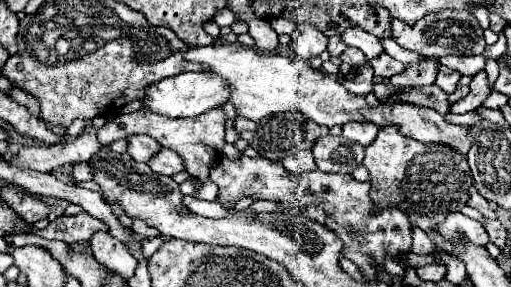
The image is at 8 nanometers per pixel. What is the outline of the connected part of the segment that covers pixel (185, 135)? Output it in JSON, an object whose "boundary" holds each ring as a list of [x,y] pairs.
{"boundary":[[[139,109],[135,113],[129,115],[117,115],[111,123],[105,123],[97,137],[103,145],[109,145],[115,139],[121,137],[129,137],[129,135],[149,135],[155,141],[161,143],[161,147],[167,147],[175,153],[179,153],[185,161],[185,169],[187,173],[191,173],[193,177],[201,179],[203,185],[194,196],[208,201],[214,201],[218,195],[218,187],[209,179],[209,169],[215,163],[215,157],[223,157],[223,145],[225,145],[225,121],[227,115],[223,109],[213,109],[209,113],[191,117],[191,119],[169,119],[169,117],[161,117],[159,113],[153,113],[151,109]]]}

